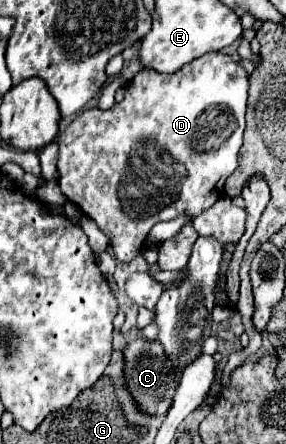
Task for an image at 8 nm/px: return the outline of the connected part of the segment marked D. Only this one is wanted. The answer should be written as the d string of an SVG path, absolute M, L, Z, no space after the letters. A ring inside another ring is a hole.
M207 53L199 59L195 59L193 63L185 65L181 71L173 73L173 75L165 75L165 73L155 73L149 69L141 69L127 85L125 89L125 99L121 103L115 103L111 109L103 111L99 107L93 109L85 109L83 113L79 113L71 125L57 137L59 143L59 161L57 161L57 169L59 169L59 187L65 193L65 197L69 201L73 201L75 205L79 205L83 209L83 213L87 217L91 217L99 229L103 233L109 235L111 239L111 249L115 253L115 257L119 261L133 261L139 251L143 249L143 241L147 239L149 229L159 223L159 221L171 221L183 213L189 213L191 217L207 211L221 195L223 195L223 183L225 179L239 167L239 151L243 147L243 131L245 131L245 105L247 105L247 91L249 91L249 73L245 71L245 67L241 63L235 63L229 55L225 53ZM143 145L143 165L133 165L133 155L137 155L137 147ZM163 151L169 153L171 161L163 161Z

